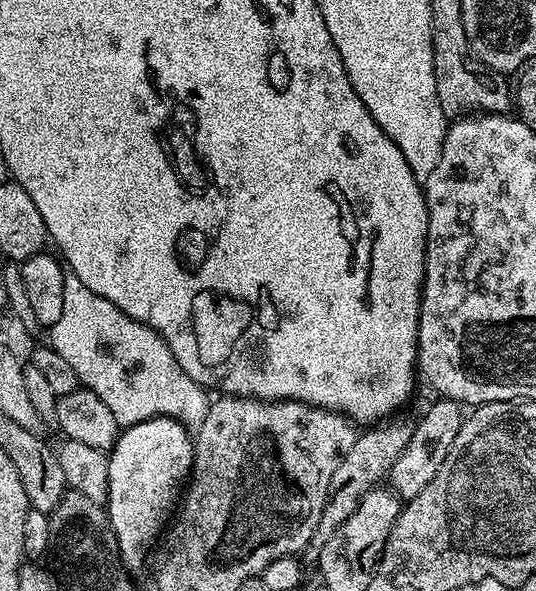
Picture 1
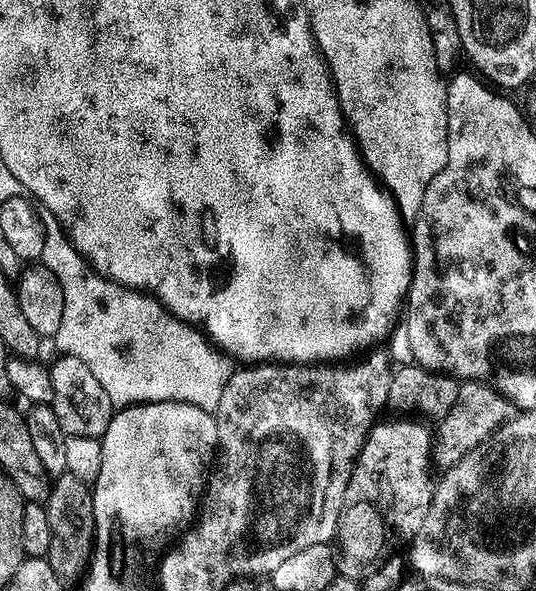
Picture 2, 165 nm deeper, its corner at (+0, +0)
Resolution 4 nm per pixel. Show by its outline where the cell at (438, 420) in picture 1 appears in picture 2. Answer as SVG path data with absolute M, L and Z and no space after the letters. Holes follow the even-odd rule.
M469 380L461 383L458 402L439 421L434 446L434 460L441 469L452 468L458 462L487 445L492 437L514 416L514 405L508 397L487 382Z

